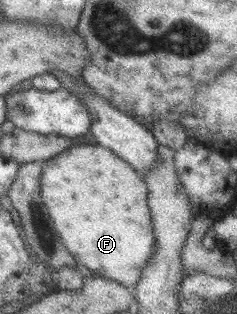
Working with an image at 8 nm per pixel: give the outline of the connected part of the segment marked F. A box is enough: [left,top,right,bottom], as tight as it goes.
[41,143,155,290]

